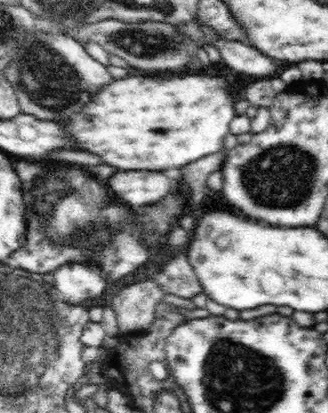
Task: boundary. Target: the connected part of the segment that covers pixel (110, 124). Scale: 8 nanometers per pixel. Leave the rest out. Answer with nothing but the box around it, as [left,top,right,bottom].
[66,73,237,171]

